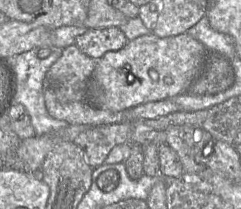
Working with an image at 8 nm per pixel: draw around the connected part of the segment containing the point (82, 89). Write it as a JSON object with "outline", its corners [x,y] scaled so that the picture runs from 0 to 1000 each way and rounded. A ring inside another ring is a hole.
{"outline":[[[311,211],[286,215],[257,239],[253,268],[212,311],[212,321],[195,340],[195,349],[183,368],[183,383],[178,383],[178,450],[183,450],[187,507],[191,507],[191,522],[199,531],[203,550],[228,569],[274,579],[290,598],[332,593],[332,598],[361,598],[361,603],[398,603],[398,598],[506,589],[506,584],[531,584],[531,579],[568,579],[568,574],[531,574],[531,536],[515,536],[515,531],[465,536],[465,531],[452,531],[440,522],[419,522],[411,512],[398,512],[394,502],[386,502],[382,493],[369,488],[369,478],[365,478],[365,402],[369,402],[373,373],[382,364],[382,349],[398,321],[398,306],[402,306],[402,287],[349,258]]]}

